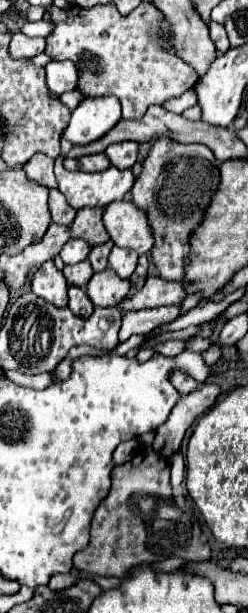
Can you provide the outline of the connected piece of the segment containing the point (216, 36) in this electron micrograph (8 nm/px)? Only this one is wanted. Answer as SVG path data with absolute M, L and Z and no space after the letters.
M209 22L209 30L211 30L211 40L217 46L217 50L227 52L231 46L229 46L229 38L227 38L227 32L223 30L223 26L217 22Z

